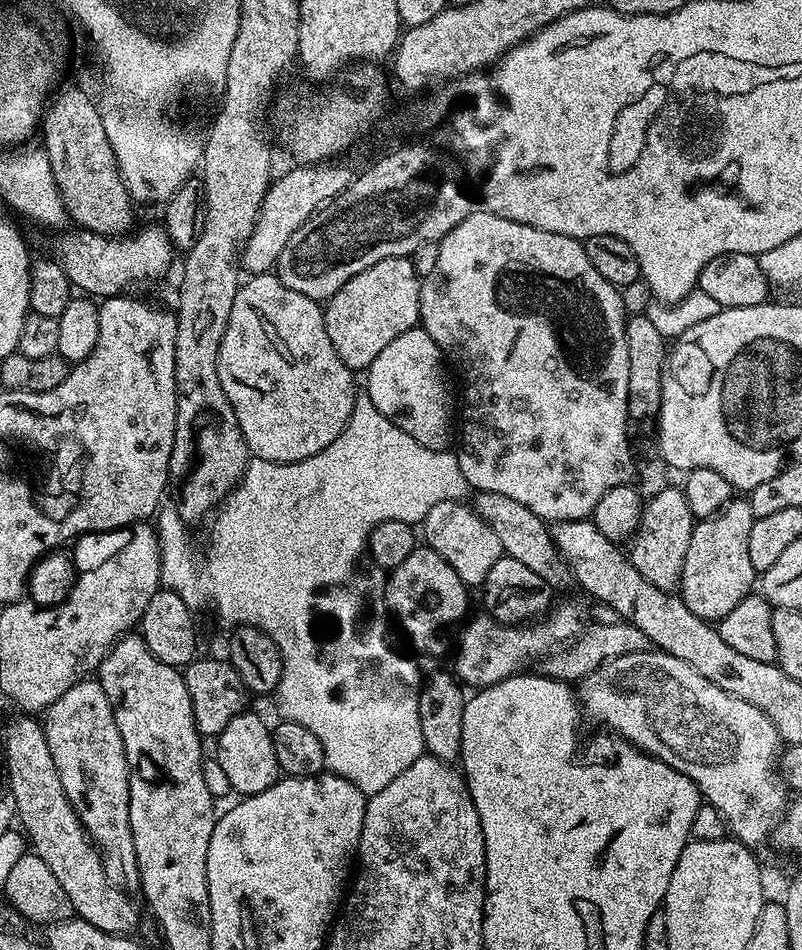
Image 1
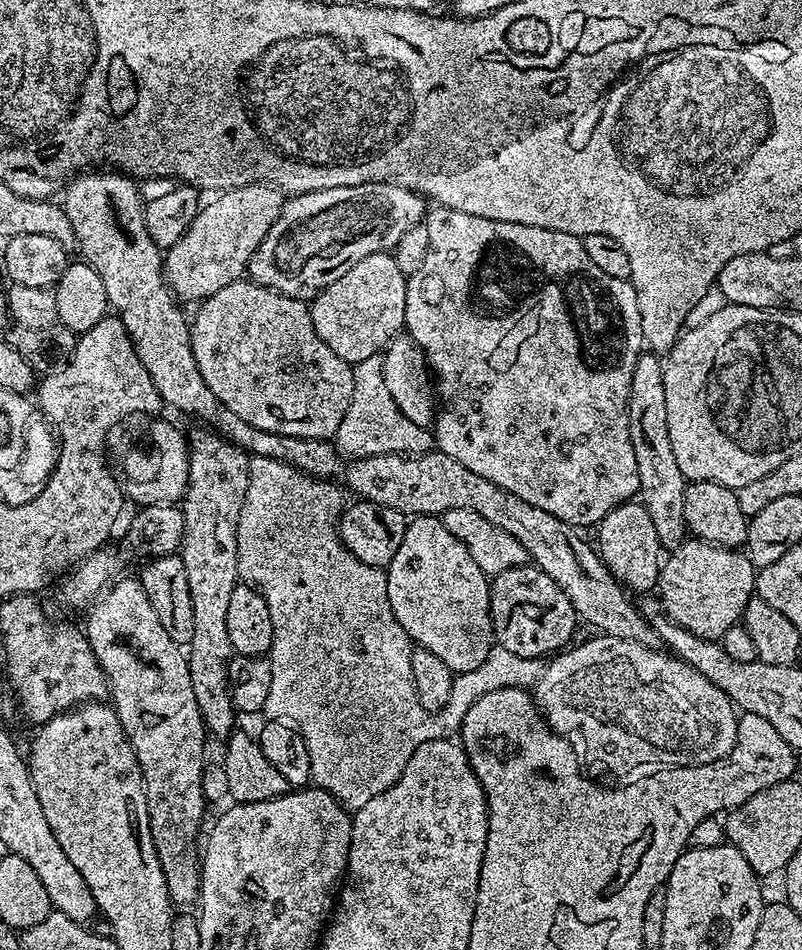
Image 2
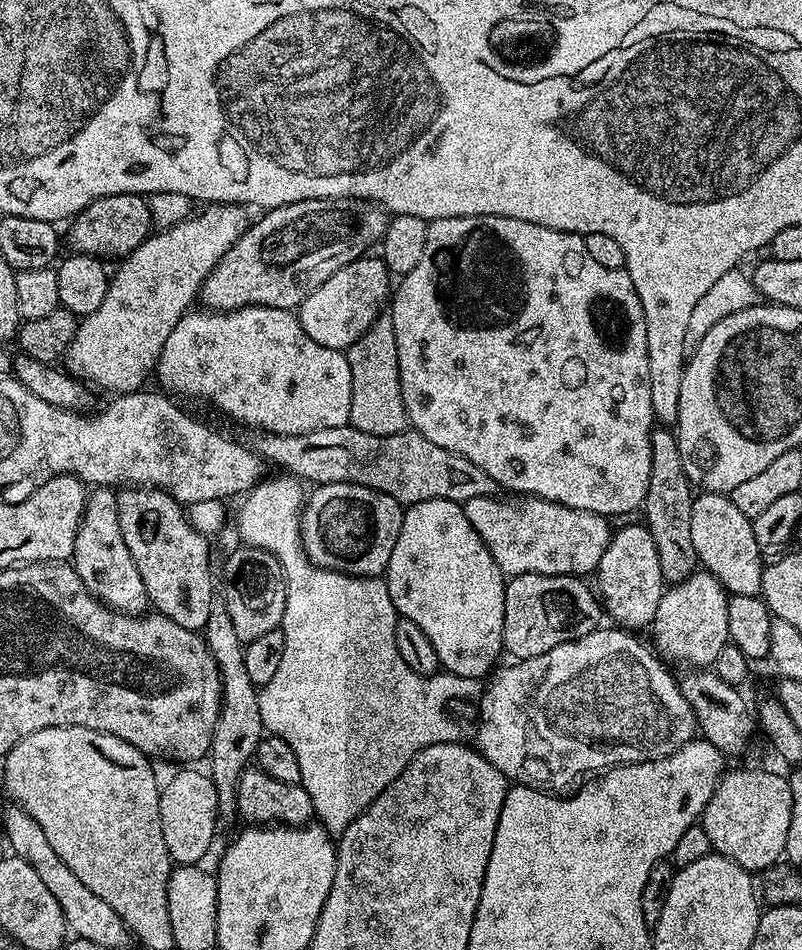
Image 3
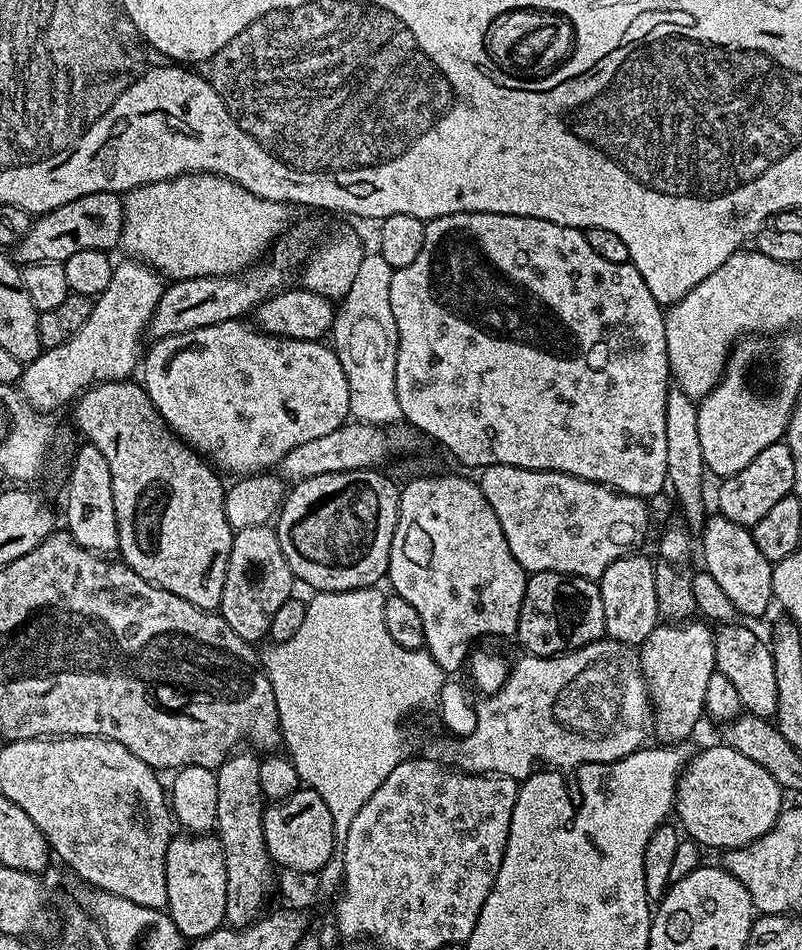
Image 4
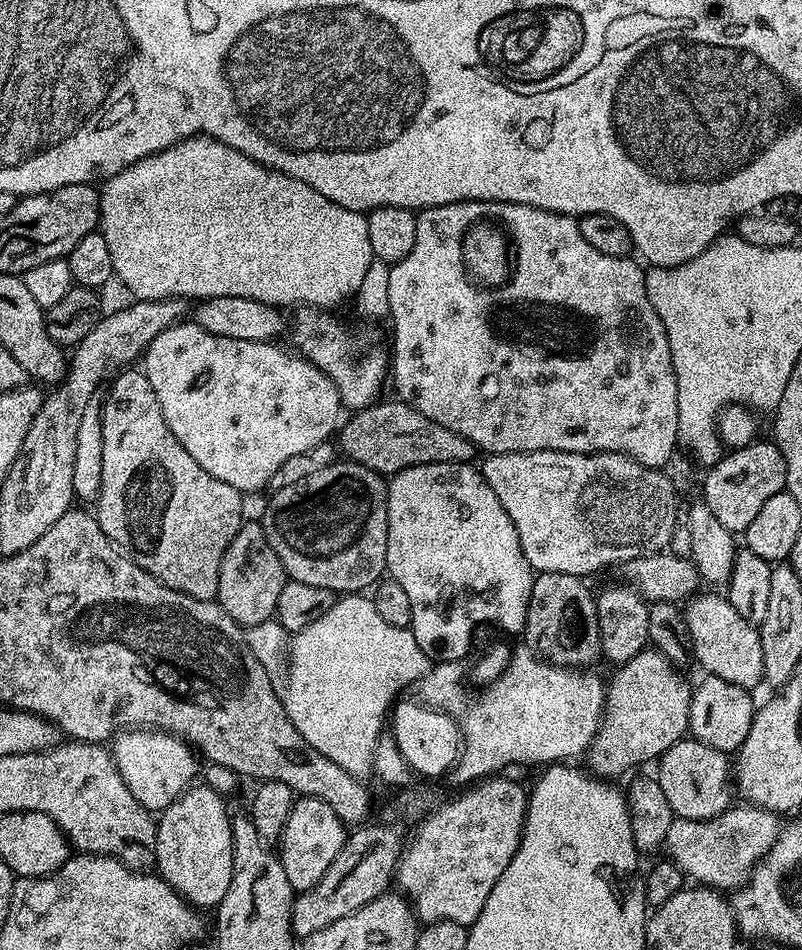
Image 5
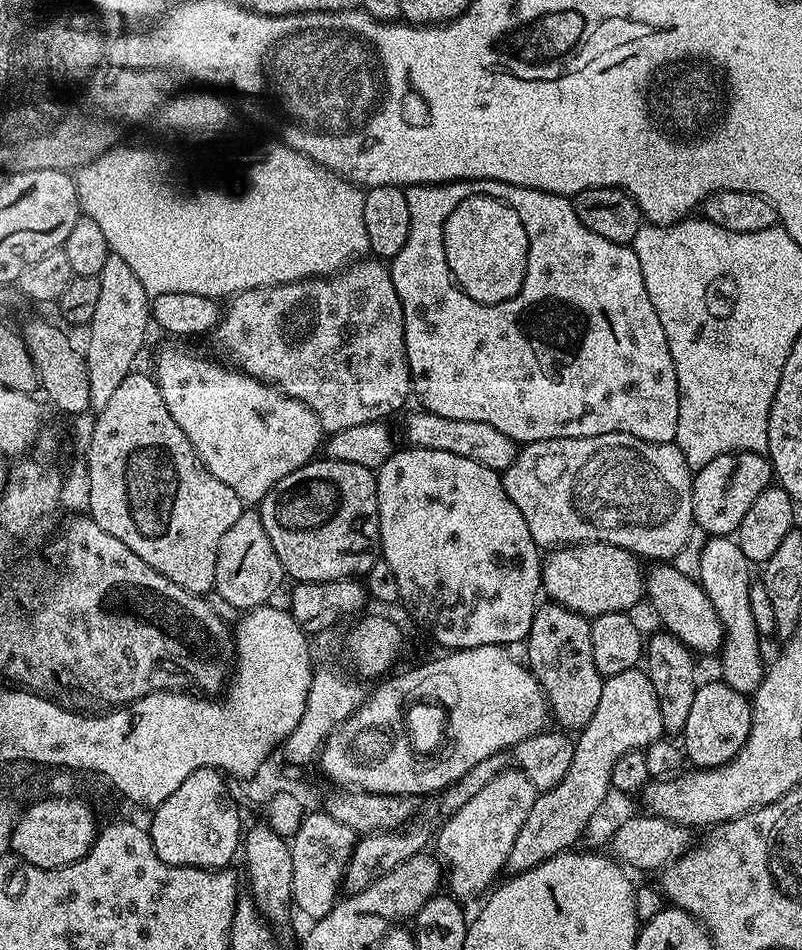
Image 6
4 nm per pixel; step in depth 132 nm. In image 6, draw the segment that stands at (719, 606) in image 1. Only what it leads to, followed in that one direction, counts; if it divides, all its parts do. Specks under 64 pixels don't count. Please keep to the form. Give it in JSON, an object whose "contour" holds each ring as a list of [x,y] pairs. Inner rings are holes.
{"contour":[[[635,667],[607,677],[594,718],[590,718],[575,737],[574,758],[570,760],[566,778],[562,778],[558,786],[539,793],[534,806],[530,806],[530,814],[526,814],[526,822],[522,822],[522,830],[508,855],[507,871],[525,872],[560,852],[569,851],[575,845],[572,843],[587,830],[604,795],[610,792],[614,762],[618,762],[622,754],[647,748],[664,735],[660,699],[654,694],[654,686],[650,686],[647,672]]]}

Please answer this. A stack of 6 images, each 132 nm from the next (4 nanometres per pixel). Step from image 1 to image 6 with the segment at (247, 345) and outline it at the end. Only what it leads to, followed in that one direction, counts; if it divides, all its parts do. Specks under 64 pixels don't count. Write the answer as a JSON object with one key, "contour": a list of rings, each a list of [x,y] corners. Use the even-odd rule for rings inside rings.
{"contour":[[[168,343],[172,344],[157,354],[154,371],[162,402],[166,402],[170,418],[182,426],[182,434],[190,438],[210,474],[218,482],[226,482],[241,502],[259,505],[286,474],[317,455],[322,431],[314,410],[236,366],[195,356],[179,348],[179,343]]]}

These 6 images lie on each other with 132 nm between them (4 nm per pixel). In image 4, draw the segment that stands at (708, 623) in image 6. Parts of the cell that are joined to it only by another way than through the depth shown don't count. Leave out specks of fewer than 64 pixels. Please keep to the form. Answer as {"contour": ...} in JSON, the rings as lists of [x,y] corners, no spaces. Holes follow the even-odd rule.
{"contour":[[[733,622],[715,629],[716,638],[716,670],[726,674],[730,682],[734,682],[734,690],[738,690],[741,705],[751,715],[765,718],[775,717],[778,706],[778,685],[774,682],[774,662],[772,650],[747,628],[744,622]]]}

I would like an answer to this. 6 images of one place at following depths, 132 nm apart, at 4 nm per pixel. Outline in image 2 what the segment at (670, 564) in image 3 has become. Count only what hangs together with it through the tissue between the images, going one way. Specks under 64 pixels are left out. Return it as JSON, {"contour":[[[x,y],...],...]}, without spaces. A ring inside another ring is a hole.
{"contour":[[[651,350],[641,352],[638,362],[634,362],[634,378],[630,378],[628,421],[630,446],[634,446],[634,459],[638,462],[639,503],[643,504],[646,514],[650,514],[661,549],[677,548],[689,535],[686,526],[686,486],[689,481],[684,479],[670,442],[670,426],[666,423],[664,365],[661,357]]]}

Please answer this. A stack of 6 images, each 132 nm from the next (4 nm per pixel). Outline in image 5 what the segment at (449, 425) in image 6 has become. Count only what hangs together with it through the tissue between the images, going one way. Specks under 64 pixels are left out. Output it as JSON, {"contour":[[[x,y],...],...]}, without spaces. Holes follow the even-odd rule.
{"contour":[[[399,398],[391,399],[381,399],[343,421],[338,432],[338,448],[343,455],[344,452],[348,455],[345,457],[351,463],[365,464],[381,476],[391,478],[410,466],[438,462],[466,464],[473,459],[472,455],[477,455],[477,448],[462,438],[462,434],[454,434],[454,430],[446,430],[446,426],[438,426],[438,422],[430,422],[426,414],[414,410]]]}

